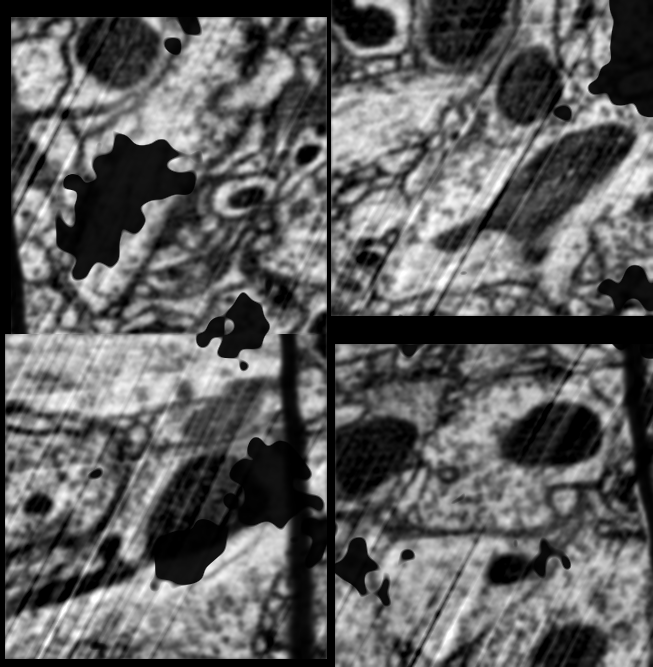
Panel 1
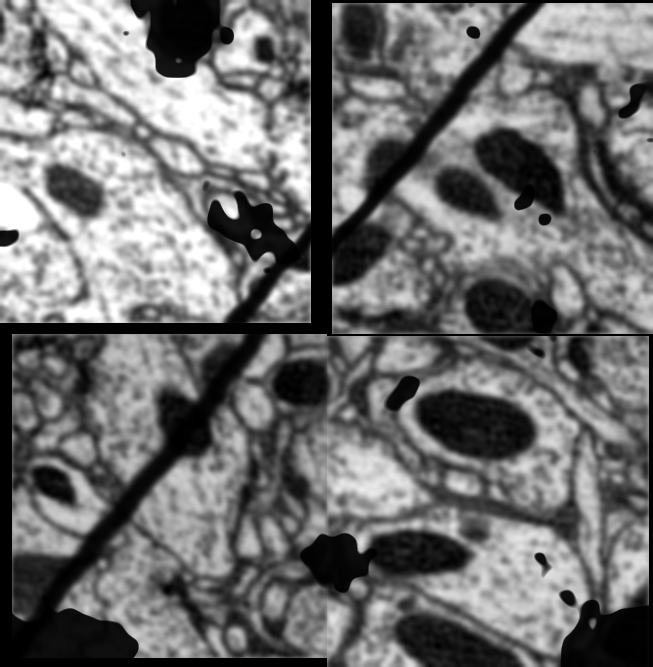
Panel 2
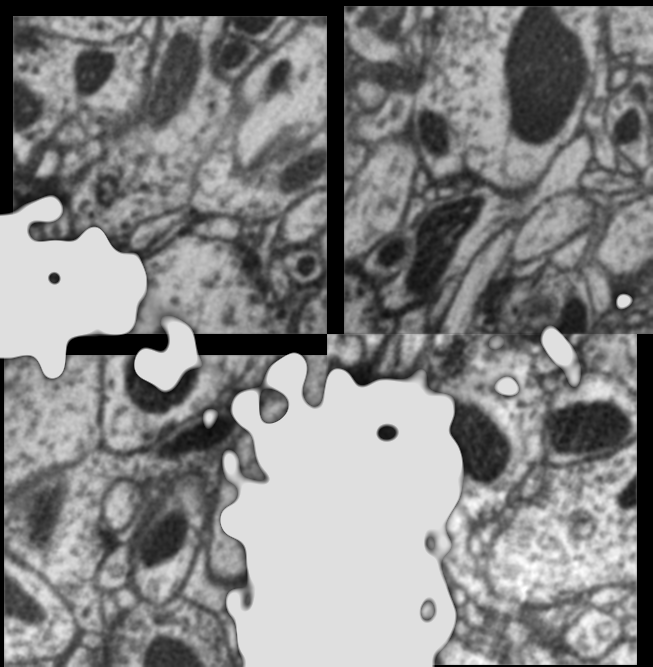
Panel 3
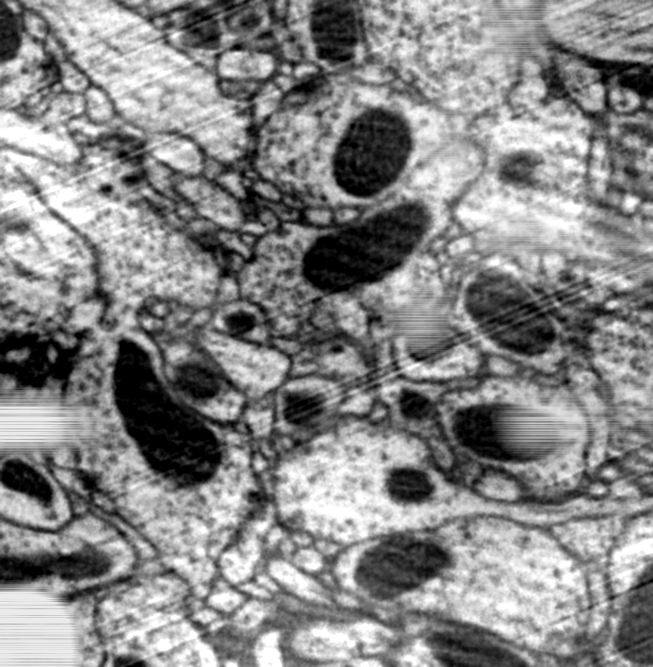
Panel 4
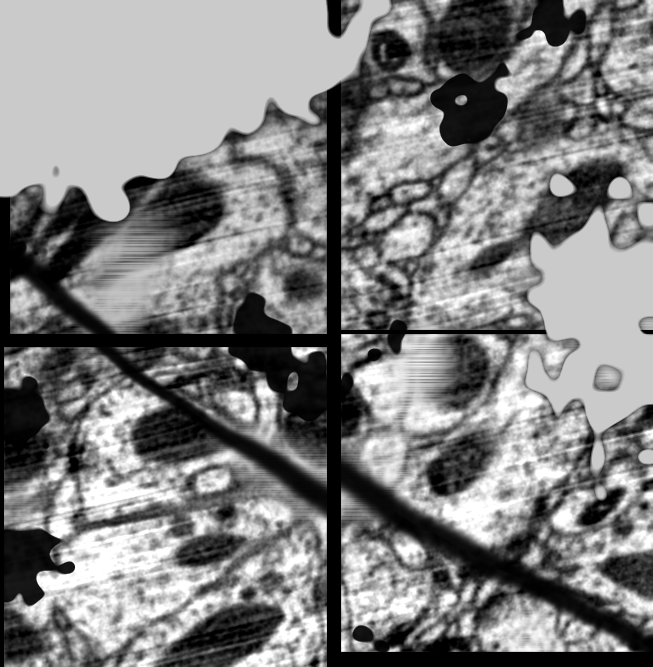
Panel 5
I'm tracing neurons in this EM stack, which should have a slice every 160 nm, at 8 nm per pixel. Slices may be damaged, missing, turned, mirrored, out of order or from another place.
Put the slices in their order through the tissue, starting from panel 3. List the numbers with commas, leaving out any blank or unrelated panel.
3, 4, 2, 5, 1

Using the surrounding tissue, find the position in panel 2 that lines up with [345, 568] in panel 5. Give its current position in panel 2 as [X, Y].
[328, 607]

